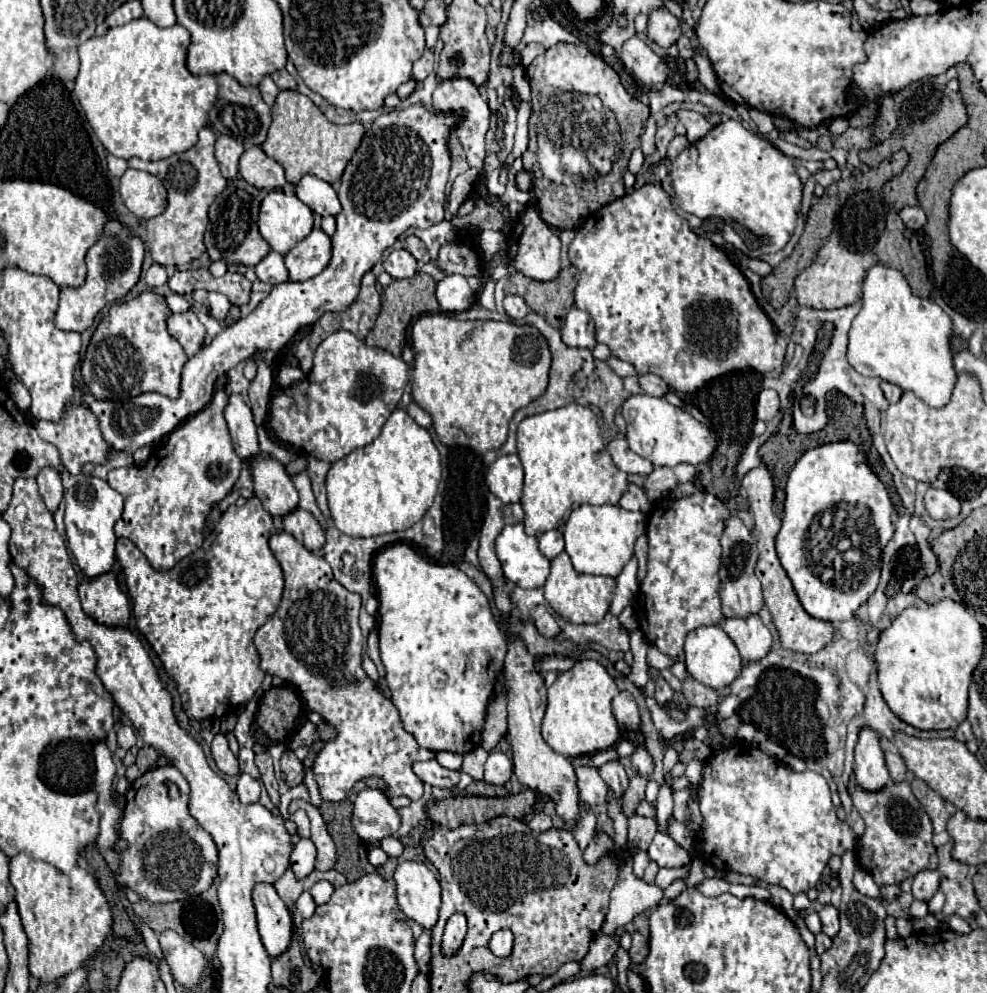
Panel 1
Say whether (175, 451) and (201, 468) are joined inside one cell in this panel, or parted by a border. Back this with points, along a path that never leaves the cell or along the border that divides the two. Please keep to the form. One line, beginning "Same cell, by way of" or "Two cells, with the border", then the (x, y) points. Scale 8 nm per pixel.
Same cell, by way of (186, 464)

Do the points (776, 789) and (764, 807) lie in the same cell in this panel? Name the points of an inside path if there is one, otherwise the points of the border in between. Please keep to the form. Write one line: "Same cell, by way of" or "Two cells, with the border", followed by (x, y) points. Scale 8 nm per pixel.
Same cell, by way of (769, 800)

